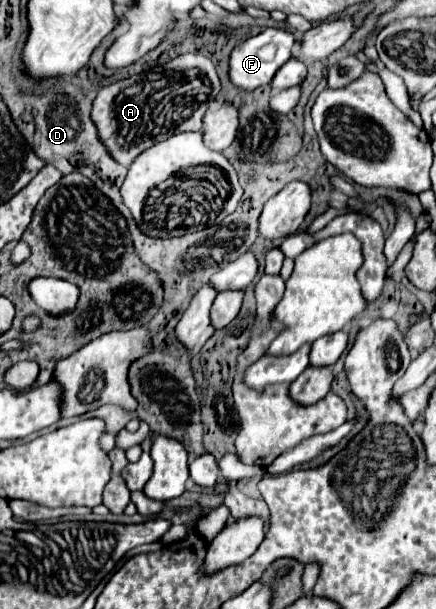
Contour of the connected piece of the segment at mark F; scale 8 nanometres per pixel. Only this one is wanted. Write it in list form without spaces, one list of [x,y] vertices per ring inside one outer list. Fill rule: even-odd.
[[[275,28],[273,30],[263,30],[261,34],[247,38],[243,44],[239,44],[231,52],[231,62],[229,62],[231,82],[235,86],[243,88],[243,90],[253,90],[253,88],[269,84],[273,80],[275,72],[291,58],[293,44],[295,44],[293,34],[289,34],[285,30],[275,30]]]

